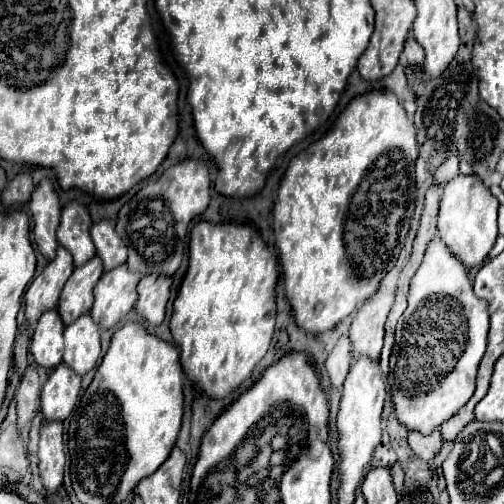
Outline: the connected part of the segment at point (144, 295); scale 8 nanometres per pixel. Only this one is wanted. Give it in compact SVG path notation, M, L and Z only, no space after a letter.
M144 276L138 284L138 300L134 310L152 326L160 326L166 312L172 278L168 276Z

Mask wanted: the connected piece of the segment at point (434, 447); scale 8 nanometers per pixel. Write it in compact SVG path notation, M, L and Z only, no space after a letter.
M438 430L428 434L428 436L418 434L418 432L410 432L408 444L410 444L410 448L414 450L416 456L420 456L422 460L432 460L442 448L442 434Z

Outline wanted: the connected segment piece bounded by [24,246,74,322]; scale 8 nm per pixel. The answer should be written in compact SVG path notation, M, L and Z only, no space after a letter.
M58 246L56 258L50 260L50 264L44 268L44 272L38 278L34 278L34 282L26 292L24 316L28 322L36 322L46 310L56 308L60 292L66 280L70 278L72 270L74 270L74 264L72 264L70 252Z

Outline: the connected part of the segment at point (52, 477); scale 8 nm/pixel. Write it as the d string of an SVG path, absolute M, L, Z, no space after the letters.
M46 422L40 432L38 470L44 488L54 494L62 486L64 476L64 444L62 444L62 422Z

